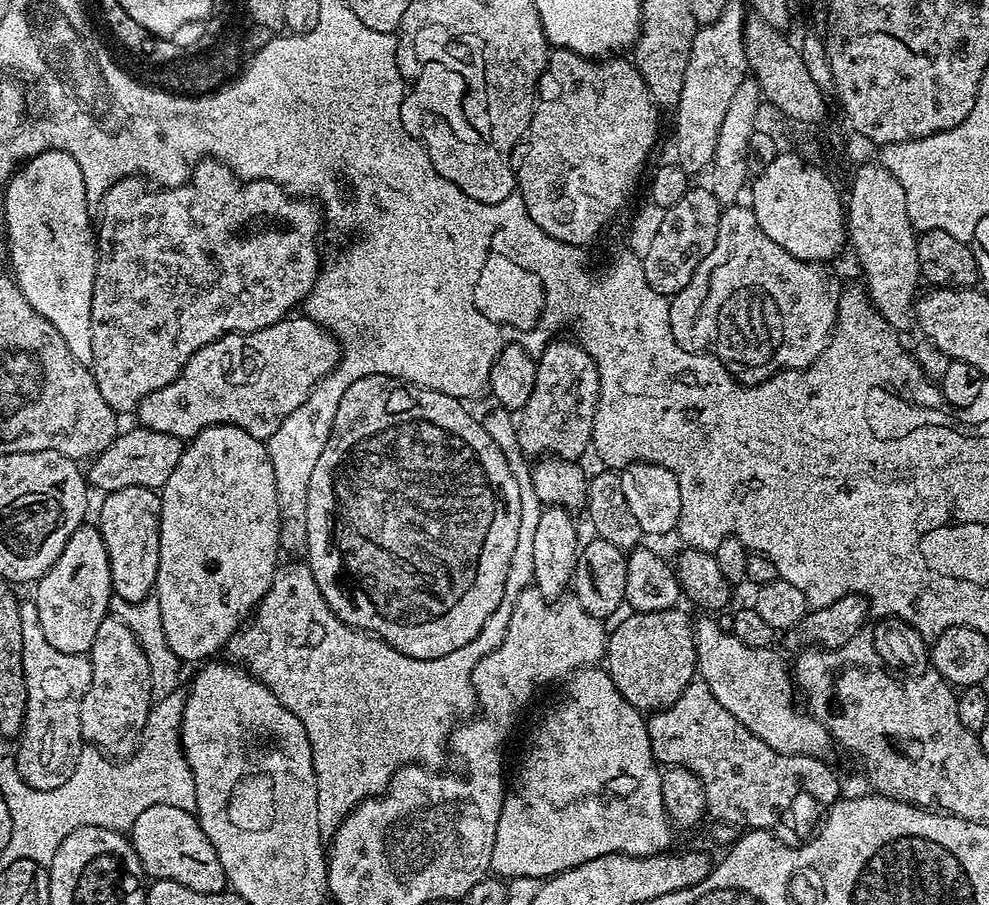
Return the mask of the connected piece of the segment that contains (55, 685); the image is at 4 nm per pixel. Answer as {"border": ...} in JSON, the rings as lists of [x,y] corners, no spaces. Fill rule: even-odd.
{"border":[[[35,599],[20,600],[20,621],[22,622],[22,670],[26,674],[26,718],[24,729],[20,731],[14,759],[18,774],[34,790],[54,790],[54,786],[62,786],[70,774],[74,774],[74,766],[78,766],[80,749],[86,741],[80,729],[80,703],[86,690],[92,685],[92,661],[87,655],[62,654],[62,650],[54,650],[50,642],[46,642],[46,634],[42,634],[42,622],[38,622],[38,606]]]}

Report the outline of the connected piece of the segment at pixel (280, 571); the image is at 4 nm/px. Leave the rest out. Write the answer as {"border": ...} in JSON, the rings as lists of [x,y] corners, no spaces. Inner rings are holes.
{"border":[[[528,482],[520,485],[520,501],[522,502],[522,522],[518,526],[518,546],[514,546],[514,555],[510,557],[510,570],[506,574],[505,596],[498,606],[498,610],[494,610],[494,614],[490,614],[490,618],[486,620],[486,626],[482,626],[478,638],[466,642],[466,646],[453,650],[451,654],[442,654],[442,658],[430,658],[429,660],[410,658],[406,654],[394,650],[385,640],[379,640],[378,637],[371,636],[368,632],[359,632],[358,629],[350,627],[349,624],[344,624],[334,614],[334,610],[330,610],[330,606],[322,598],[322,594],[318,590],[318,582],[314,582],[314,574],[308,568],[307,563],[304,562],[288,562],[292,564],[284,562],[277,567],[276,577],[270,586],[270,590],[266,590],[266,594],[256,605],[250,619],[243,625],[239,635],[235,637],[236,656],[241,660],[237,661],[251,675],[255,676],[261,684],[266,685],[278,698],[278,702],[282,702],[282,706],[286,706],[286,710],[290,710],[290,714],[294,714],[298,718],[298,722],[302,722],[302,726],[310,738],[314,774],[318,782],[318,826],[320,827],[321,836],[331,838],[338,830],[340,823],[344,821],[344,817],[350,815],[364,800],[369,800],[371,796],[380,796],[399,768],[404,768],[408,764],[439,765],[436,763],[443,758],[444,752],[446,756],[446,745],[449,743],[458,721],[467,717],[469,715],[467,712],[471,708],[473,711],[477,707],[476,691],[472,688],[474,666],[478,666],[478,662],[482,662],[482,658],[486,658],[486,654],[490,654],[495,648],[502,646],[502,638],[506,638],[506,630],[510,626],[513,598],[521,596],[532,584],[532,575],[534,574],[534,530],[538,527],[538,518],[542,511],[542,505],[538,494],[534,494],[531,483]]]}

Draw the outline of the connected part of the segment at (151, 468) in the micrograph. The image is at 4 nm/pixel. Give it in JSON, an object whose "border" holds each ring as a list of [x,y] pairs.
{"border":[[[135,426],[129,432],[121,431],[116,439],[106,446],[106,450],[91,457],[86,468],[86,479],[93,489],[100,494],[114,490],[122,490],[126,486],[142,486],[159,490],[164,487],[166,478],[174,474],[174,466],[178,466],[178,458],[182,458],[185,441],[174,434],[162,434],[158,430],[150,430],[143,426]]]}

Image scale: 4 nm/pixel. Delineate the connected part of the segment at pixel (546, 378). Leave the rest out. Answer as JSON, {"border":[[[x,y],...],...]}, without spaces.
{"border":[[[553,339],[536,361],[534,391],[530,393],[530,402],[518,413],[520,421],[516,424],[516,444],[531,458],[555,458],[557,460],[579,461],[584,451],[589,451],[594,430],[594,414],[598,406],[600,379],[598,366],[594,358],[575,339]]]}

